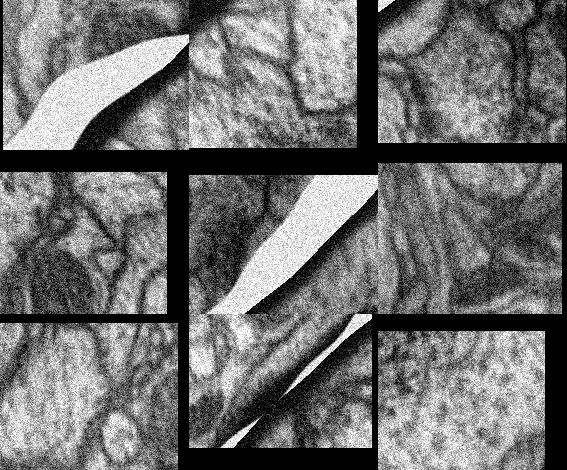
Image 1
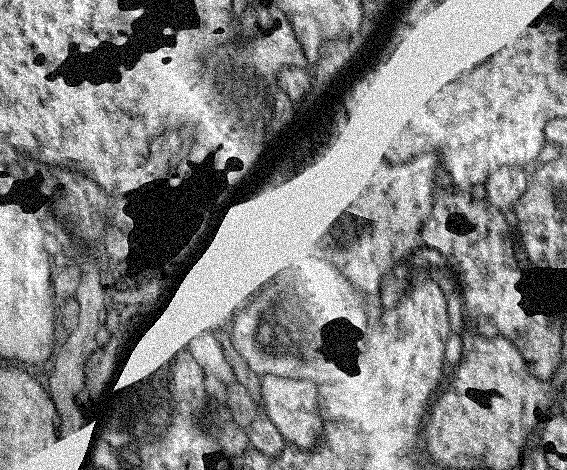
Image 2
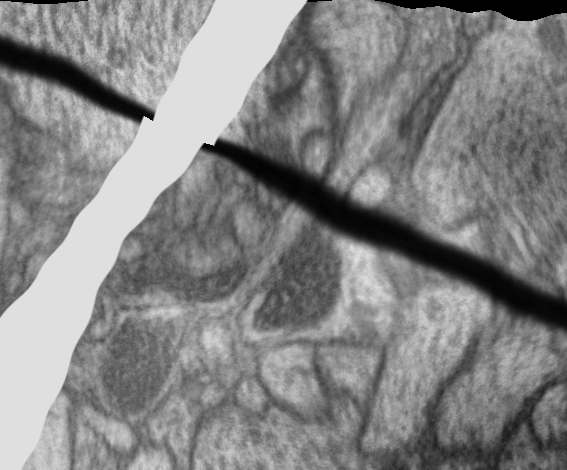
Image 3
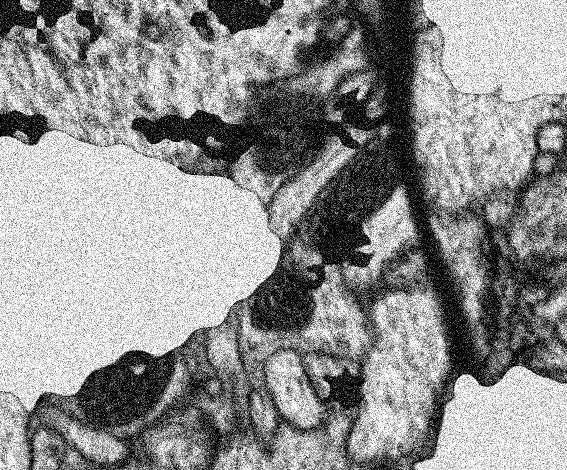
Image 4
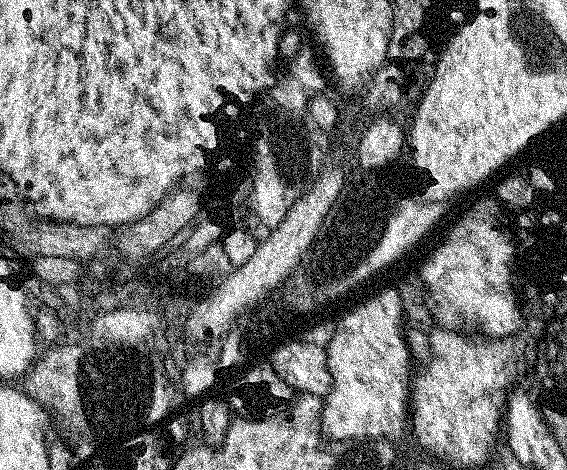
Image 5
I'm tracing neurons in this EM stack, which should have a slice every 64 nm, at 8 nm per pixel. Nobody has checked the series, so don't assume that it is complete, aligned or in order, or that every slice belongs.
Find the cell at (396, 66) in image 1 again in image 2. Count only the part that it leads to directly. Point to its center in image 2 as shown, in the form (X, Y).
(427, 258)

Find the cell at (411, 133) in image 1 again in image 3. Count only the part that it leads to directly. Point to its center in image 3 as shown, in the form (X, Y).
(487, 336)

